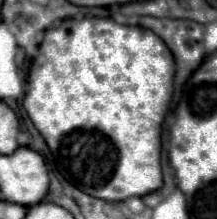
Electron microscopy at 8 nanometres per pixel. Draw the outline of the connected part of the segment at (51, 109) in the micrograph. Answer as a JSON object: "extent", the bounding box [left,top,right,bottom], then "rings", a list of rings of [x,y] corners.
{"extent":[23,19,175,201],"rings":[[[65,19],[61,21],[57,27],[47,29],[45,37],[41,41],[39,47],[39,55],[35,57],[31,71],[29,71],[29,85],[27,85],[27,95],[23,99],[23,107],[27,111],[27,115],[31,117],[33,125],[37,127],[37,131],[43,135],[45,143],[49,145],[53,157],[59,163],[59,169],[63,173],[63,177],[75,185],[77,189],[81,189],[87,195],[105,199],[105,201],[125,201],[127,197],[143,197],[147,193],[157,191],[163,185],[163,177],[161,177],[161,123],[165,119],[169,101],[171,101],[171,93],[173,93],[173,73],[175,73],[175,61],[171,51],[167,49],[167,45],[163,43],[163,39],[159,39],[153,31],[139,27],[139,25],[119,25],[113,19]]]}

